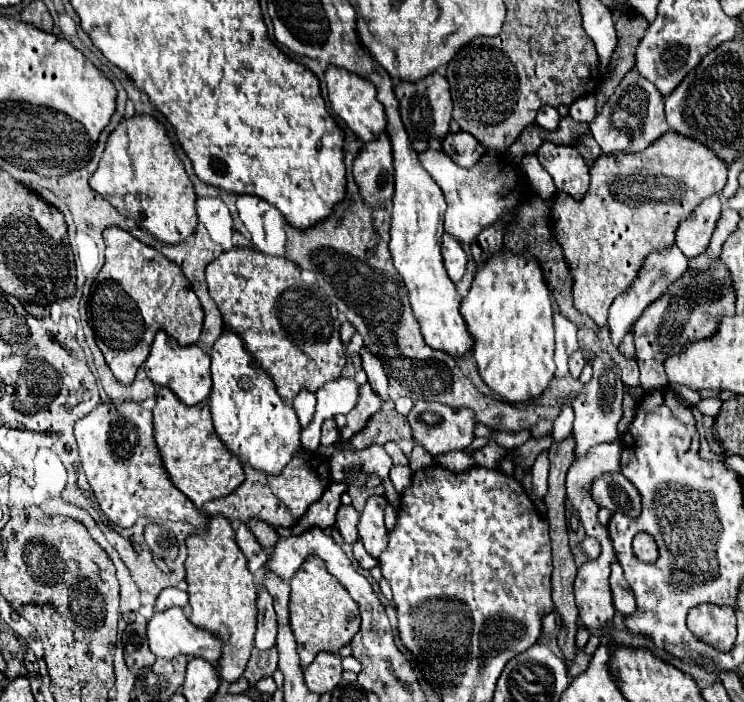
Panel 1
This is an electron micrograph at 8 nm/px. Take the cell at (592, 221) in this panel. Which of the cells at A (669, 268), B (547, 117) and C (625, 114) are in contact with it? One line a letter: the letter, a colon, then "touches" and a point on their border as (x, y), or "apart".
A: touches (634, 279)
B: apart
C: touches (638, 151)

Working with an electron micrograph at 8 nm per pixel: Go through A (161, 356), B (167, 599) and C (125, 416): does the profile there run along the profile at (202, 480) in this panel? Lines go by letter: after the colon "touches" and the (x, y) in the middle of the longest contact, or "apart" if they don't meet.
A: touches (180, 398)
B: apart
C: touches (166, 468)

